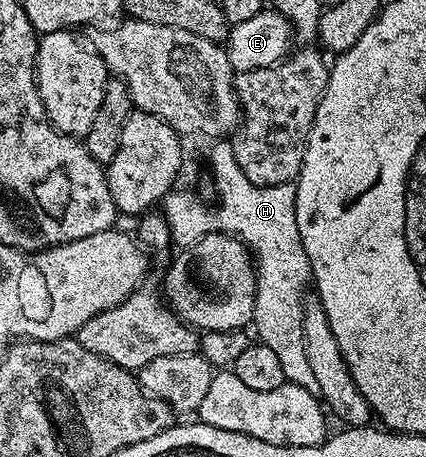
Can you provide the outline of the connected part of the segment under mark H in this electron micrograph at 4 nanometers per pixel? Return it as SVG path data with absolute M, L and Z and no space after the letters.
M222 139L210 149L210 173L214 176L214 189L218 192L218 206L209 209L194 193L181 187L166 194L160 202L160 212L166 218L170 231L170 240L175 246L185 247L196 243L209 233L228 233L243 241L254 258L254 274L256 275L256 301L254 303L253 332L258 332L257 340L264 347L269 347L278 356L278 360L286 376L287 382L296 387L304 387L304 391L320 394L320 387L308 363L308 355L304 355L304 317L302 307L311 282L308 255L304 251L304 243L300 243L300 229L296 227L296 184L293 181L279 185L257 185L240 171L240 163L236 163L236 155L232 155L229 140Z

